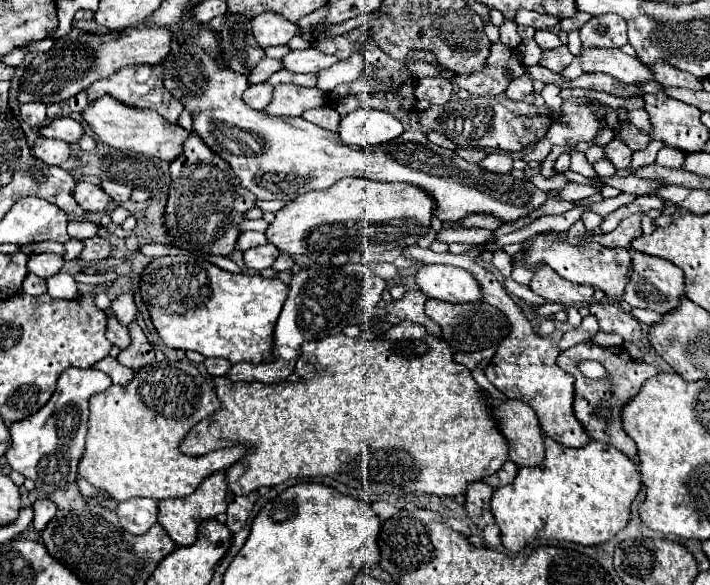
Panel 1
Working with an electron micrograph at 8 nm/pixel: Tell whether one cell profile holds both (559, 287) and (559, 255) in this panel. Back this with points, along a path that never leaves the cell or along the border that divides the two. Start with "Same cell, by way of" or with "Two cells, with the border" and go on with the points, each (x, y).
Two cells, with the border (532, 267), (536, 265), (549, 265), (550, 269), (553, 269), (561, 278), (565, 278), (565, 280), (575, 284), (594, 286), (596, 289)

